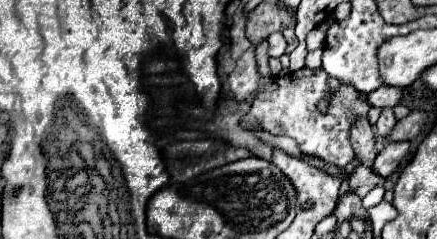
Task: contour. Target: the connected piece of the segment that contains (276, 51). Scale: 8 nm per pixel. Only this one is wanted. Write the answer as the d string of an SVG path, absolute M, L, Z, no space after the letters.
M272 33L270 37L268 37L268 55L270 57L280 57L282 53L284 53L284 49L286 49L286 39L282 37L282 33Z

